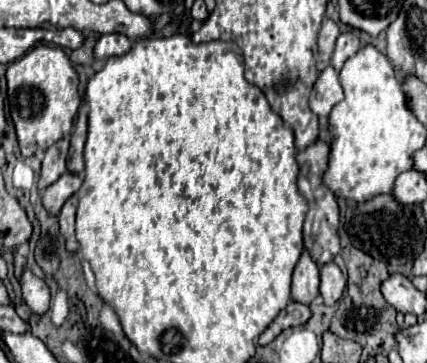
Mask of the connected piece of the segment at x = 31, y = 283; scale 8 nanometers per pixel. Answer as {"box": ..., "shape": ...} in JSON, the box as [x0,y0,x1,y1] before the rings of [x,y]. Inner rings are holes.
{"box":[20,269,50,315],"shape":[[[30,269],[22,271],[20,285],[22,285],[22,299],[32,309],[32,313],[44,315],[48,311],[48,305],[50,305],[50,289],[48,289],[48,285],[42,279],[34,277]]]}

